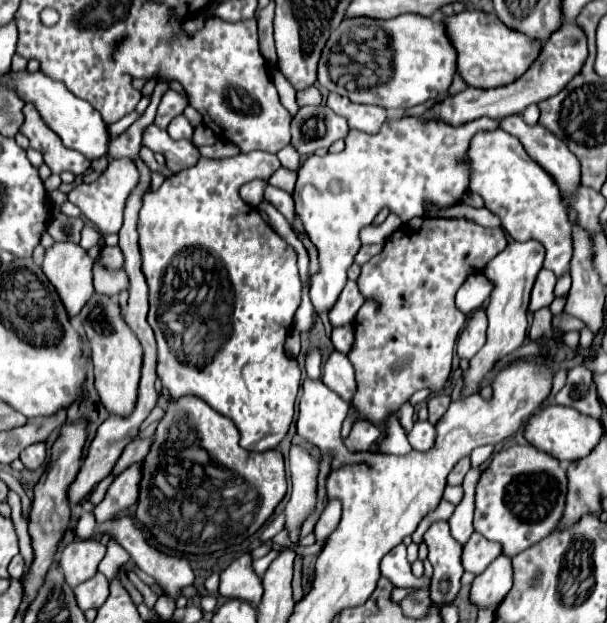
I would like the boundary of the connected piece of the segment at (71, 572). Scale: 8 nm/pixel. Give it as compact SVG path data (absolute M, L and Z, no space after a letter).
M77 540L71 542L59 558L59 568L65 576L65 582L75 588L81 582L89 580L97 572L97 564L105 556L105 546L99 540Z

